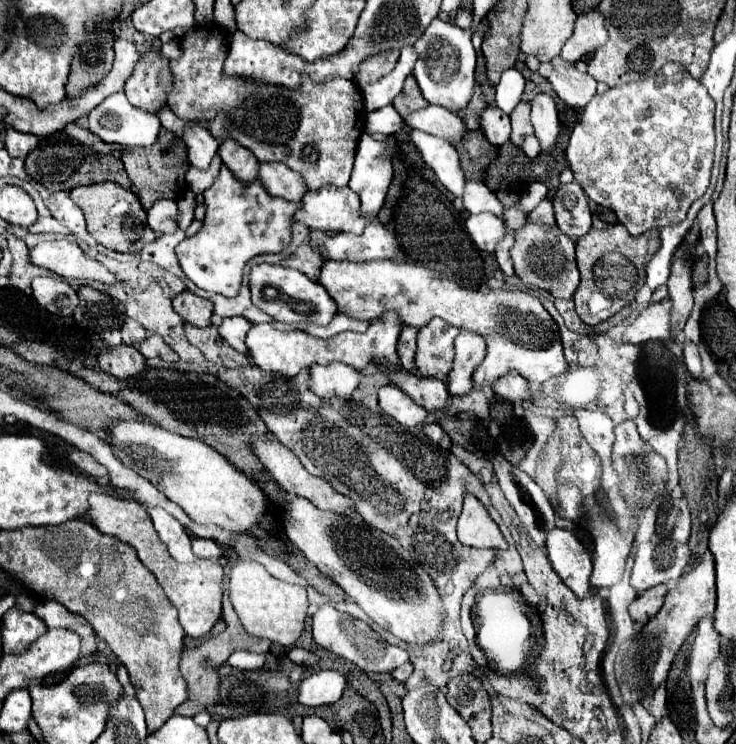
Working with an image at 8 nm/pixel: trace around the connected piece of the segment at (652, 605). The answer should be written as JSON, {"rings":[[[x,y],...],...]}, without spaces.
{"rings":[[[659,585],[659,587],[651,587],[643,591],[629,607],[631,619],[637,623],[647,623],[663,605],[665,593],[667,593],[667,585]]]}

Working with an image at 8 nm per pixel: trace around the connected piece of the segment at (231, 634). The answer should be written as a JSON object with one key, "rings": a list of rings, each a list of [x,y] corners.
{"rings":[[[227,597],[223,599],[223,619],[227,623],[227,629],[223,633],[219,633],[217,637],[207,639],[199,647],[183,649],[183,655],[181,655],[181,673],[183,673],[183,677],[187,679],[187,685],[189,685],[189,699],[183,705],[177,707],[177,713],[183,715],[183,717],[193,717],[193,715],[197,715],[201,711],[207,711],[209,707],[213,707],[213,705],[219,703],[219,677],[217,677],[217,669],[221,665],[225,665],[225,661],[229,659],[229,655],[233,651],[237,651],[237,649],[253,651],[253,653],[265,653],[265,651],[269,651],[271,641],[249,635],[243,629],[237,613],[235,613],[235,609],[233,609],[233,605],[231,605],[231,601]]]}

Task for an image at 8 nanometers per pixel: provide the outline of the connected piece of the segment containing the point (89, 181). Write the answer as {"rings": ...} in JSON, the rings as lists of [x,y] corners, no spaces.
{"rings":[[[63,131],[53,133],[49,137],[43,137],[35,151],[31,151],[25,159],[25,171],[29,177],[33,177],[37,183],[51,191],[71,191],[79,185],[93,185],[103,181],[115,181],[125,189],[131,189],[131,181],[123,169],[123,163],[115,155],[99,155],[91,147],[77,143]]]}

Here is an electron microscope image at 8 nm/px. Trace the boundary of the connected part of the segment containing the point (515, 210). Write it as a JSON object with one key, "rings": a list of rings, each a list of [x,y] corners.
{"rings":[[[513,205],[513,207],[507,207],[505,209],[505,225],[507,225],[507,229],[511,229],[511,231],[515,231],[515,229],[519,229],[523,223],[525,223],[525,213],[521,213],[521,209],[519,209],[519,205]]]}

